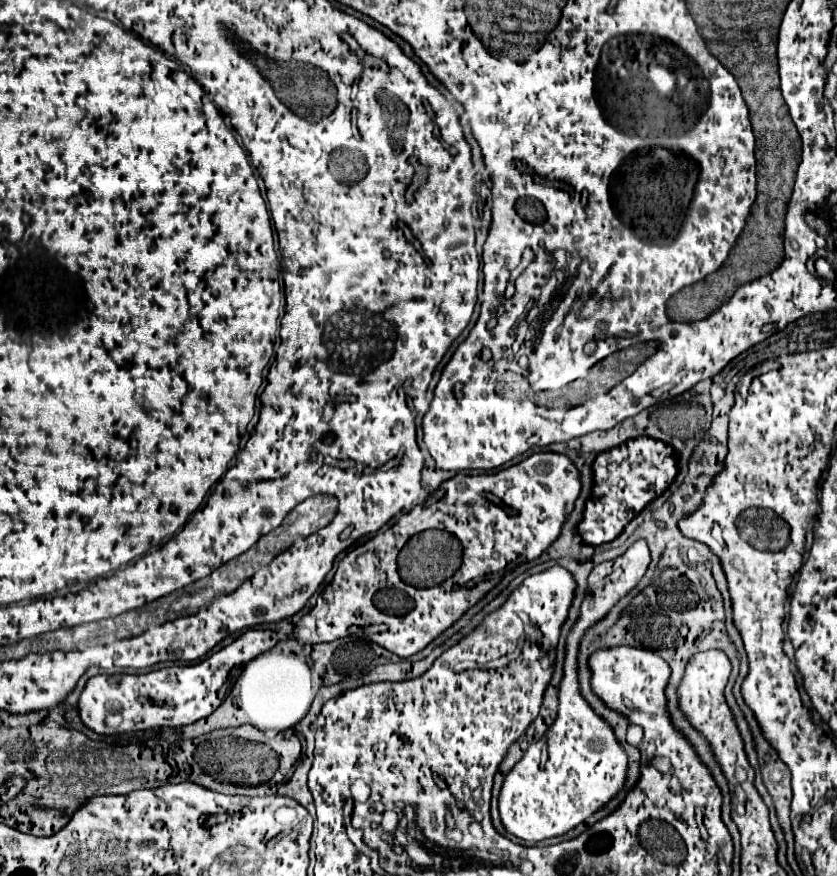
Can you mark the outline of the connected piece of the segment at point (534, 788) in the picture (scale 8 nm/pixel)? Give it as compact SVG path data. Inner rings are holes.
M579 642L567 644L567 656L565 656L565 676L559 688L559 714L553 726L547 730L547 734L529 750L525 756L513 766L509 772L501 796L499 796L499 812L501 822L513 836L529 842L541 842L547 838L561 836L569 830L573 830L577 824L585 822L589 816L593 816L597 810L601 810L613 796L617 796L627 780L627 754L625 748L619 744L611 724L597 716L593 708L587 704L587 700L581 698L579 692L579 676L577 676L577 654L579 654Z

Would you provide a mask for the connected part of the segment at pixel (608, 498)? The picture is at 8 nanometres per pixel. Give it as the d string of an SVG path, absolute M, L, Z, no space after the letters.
M635 438L633 442L625 442L625 446L617 446L617 450L601 454L601 458L593 462L593 494L587 500L583 520L577 526L583 542L591 546L613 542L649 502L659 498L675 482L679 472L677 462L673 446L653 438Z

